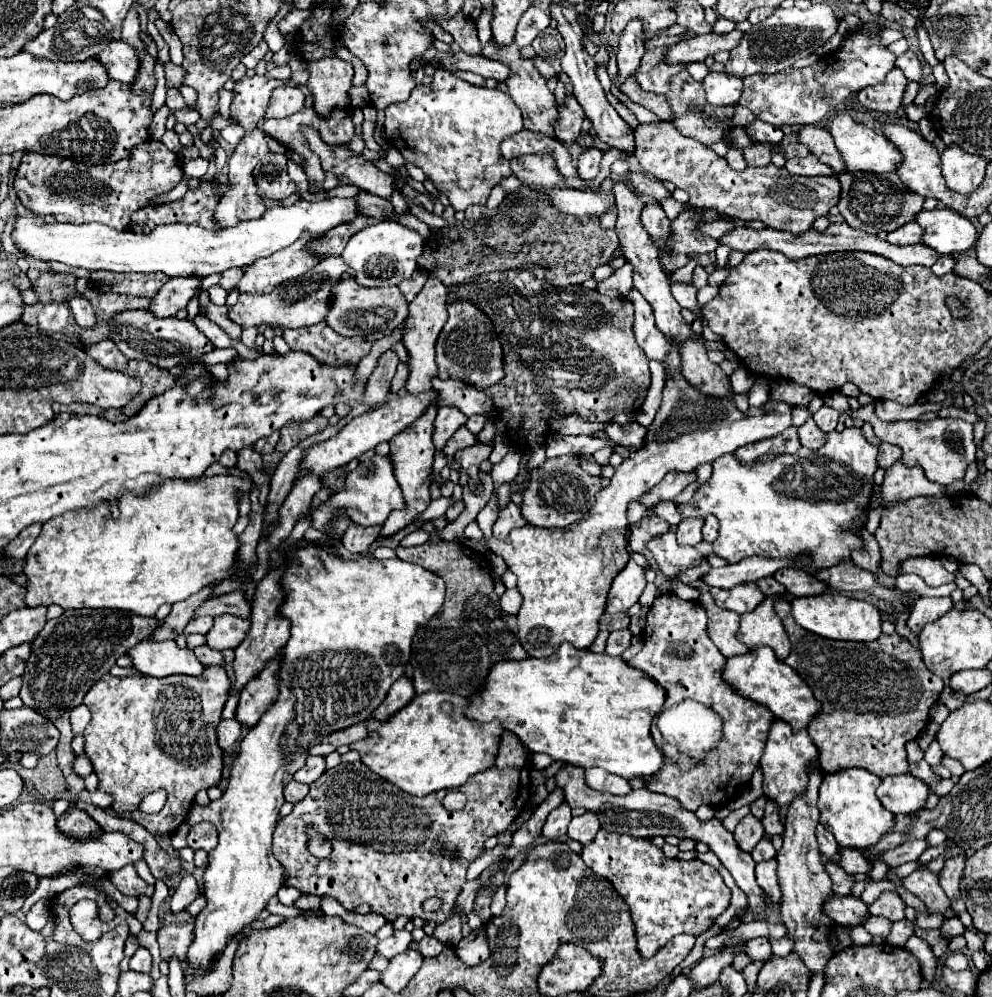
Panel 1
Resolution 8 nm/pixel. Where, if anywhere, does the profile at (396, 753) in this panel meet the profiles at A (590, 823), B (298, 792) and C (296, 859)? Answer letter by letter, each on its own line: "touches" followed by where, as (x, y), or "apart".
A: apart
B: apart
C: touches (397, 785)

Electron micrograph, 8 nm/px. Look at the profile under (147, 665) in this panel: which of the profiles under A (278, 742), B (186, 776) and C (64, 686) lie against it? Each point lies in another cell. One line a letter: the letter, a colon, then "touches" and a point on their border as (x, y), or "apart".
A: apart
B: touches (173, 674)
C: touches (135, 645)

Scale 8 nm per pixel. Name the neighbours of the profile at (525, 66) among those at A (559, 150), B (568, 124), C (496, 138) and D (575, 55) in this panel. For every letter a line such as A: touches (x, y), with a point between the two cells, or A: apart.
A: touches (539, 132)
B: touches (556, 120)
C: touches (518, 107)
D: apart

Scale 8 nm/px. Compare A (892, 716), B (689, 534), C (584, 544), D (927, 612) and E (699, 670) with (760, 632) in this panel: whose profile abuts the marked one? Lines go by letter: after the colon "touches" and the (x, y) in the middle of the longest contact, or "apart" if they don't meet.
A: touches (783, 626)
B: apart
C: apart
D: apart
E: apart

